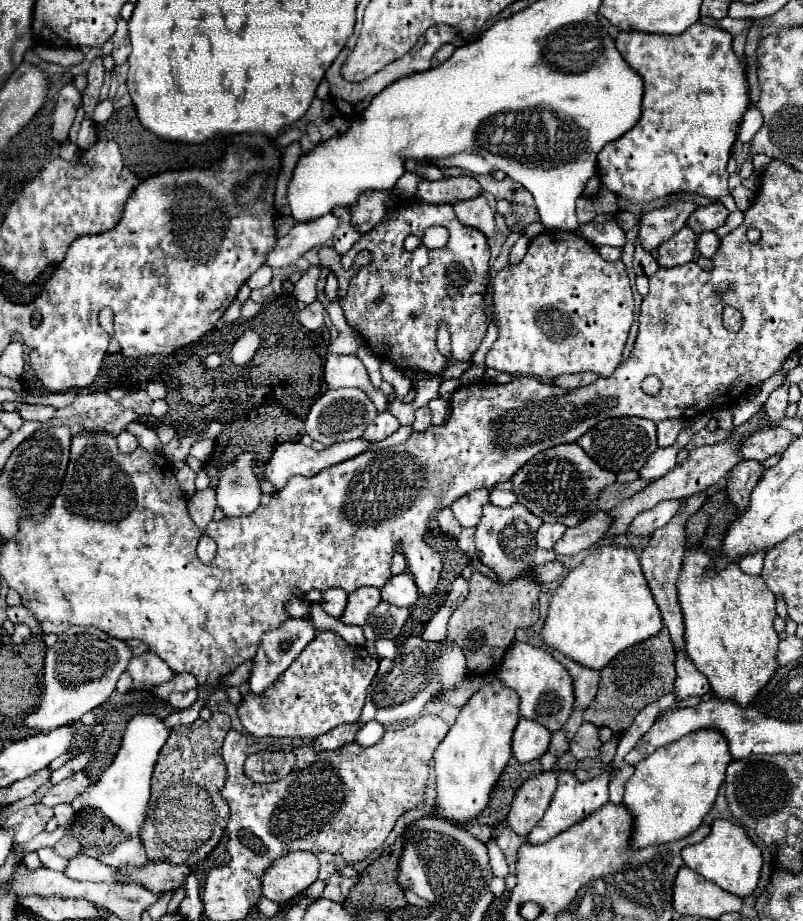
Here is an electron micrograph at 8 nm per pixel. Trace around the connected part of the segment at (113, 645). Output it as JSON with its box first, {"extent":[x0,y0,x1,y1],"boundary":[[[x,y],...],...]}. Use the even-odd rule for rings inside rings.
{"extent":[22,628,132,732],"boundary":[[[68,628],[44,654],[44,692],[38,708],[24,718],[22,728],[48,732],[80,720],[82,714],[108,700],[108,696],[116,690],[120,674],[128,668],[128,660],[132,658],[132,650],[124,640],[112,638],[98,628]]]}

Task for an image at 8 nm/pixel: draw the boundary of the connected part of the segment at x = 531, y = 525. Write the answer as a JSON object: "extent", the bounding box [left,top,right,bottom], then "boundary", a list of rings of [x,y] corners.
{"extent":[476,504,542,582],"boundary":[[[486,504],[480,524],[476,526],[478,558],[482,560],[482,564],[490,566],[502,582],[516,578],[524,568],[528,568],[528,564],[522,558],[530,556],[536,550],[534,534],[540,528],[540,524],[542,520],[532,512],[528,512],[522,504],[512,504],[510,508],[498,508],[498,506]]]}

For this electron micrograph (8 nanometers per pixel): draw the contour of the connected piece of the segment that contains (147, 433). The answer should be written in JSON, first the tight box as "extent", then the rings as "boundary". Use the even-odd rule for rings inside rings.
{"extent":[126,422,162,452],"boundary":[[[130,422],[130,424],[126,426],[126,430],[128,430],[128,432],[132,432],[132,434],[138,438],[138,442],[140,442],[140,446],[142,446],[144,450],[156,452],[156,450],[160,450],[160,448],[162,448],[162,444],[160,444],[160,440],[158,440],[156,432],[154,432],[152,428],[144,426],[142,422]]]}

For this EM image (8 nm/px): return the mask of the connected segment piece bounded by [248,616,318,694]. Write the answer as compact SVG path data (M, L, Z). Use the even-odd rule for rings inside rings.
M308 616L306 618L288 618L284 624L280 624L280 628L268 630L260 638L256 658L252 660L252 670L250 670L250 678L248 678L250 690L256 694L264 692L294 662L294 658L306 648L306 644L310 644L316 636L318 636L318 630Z

